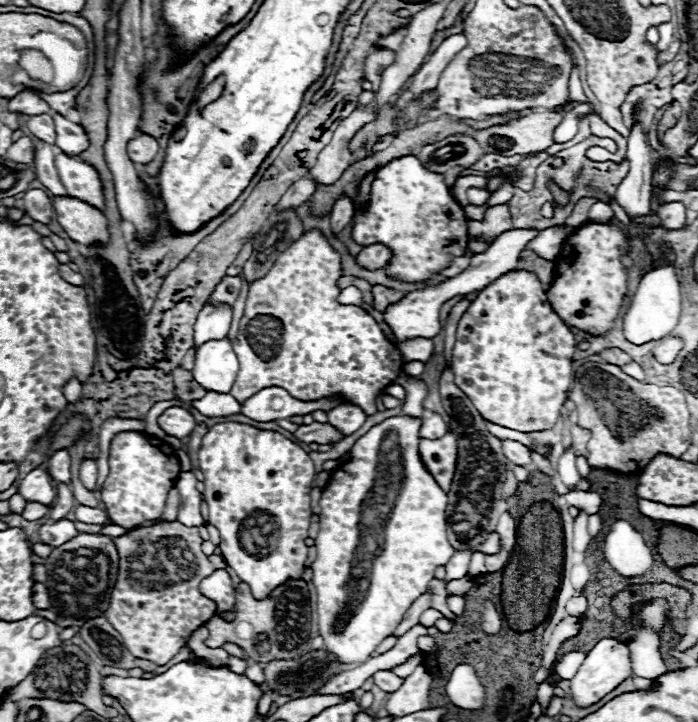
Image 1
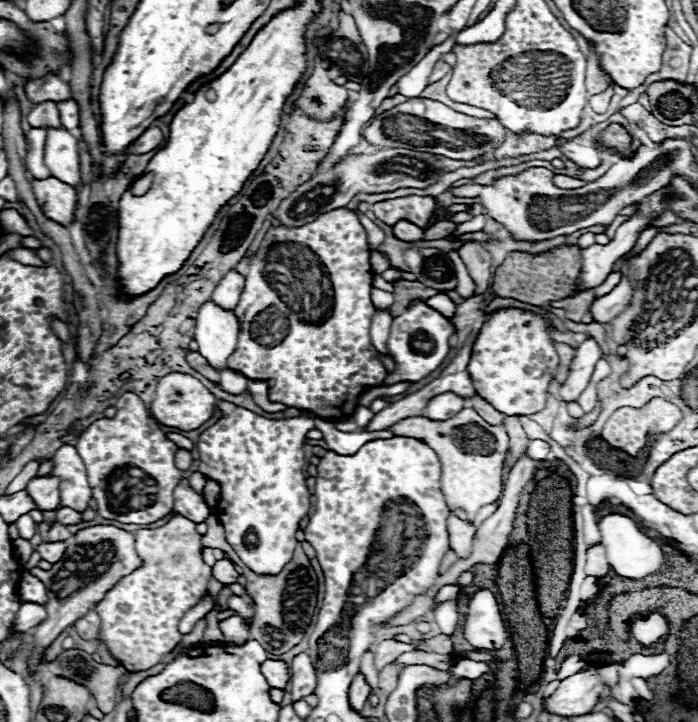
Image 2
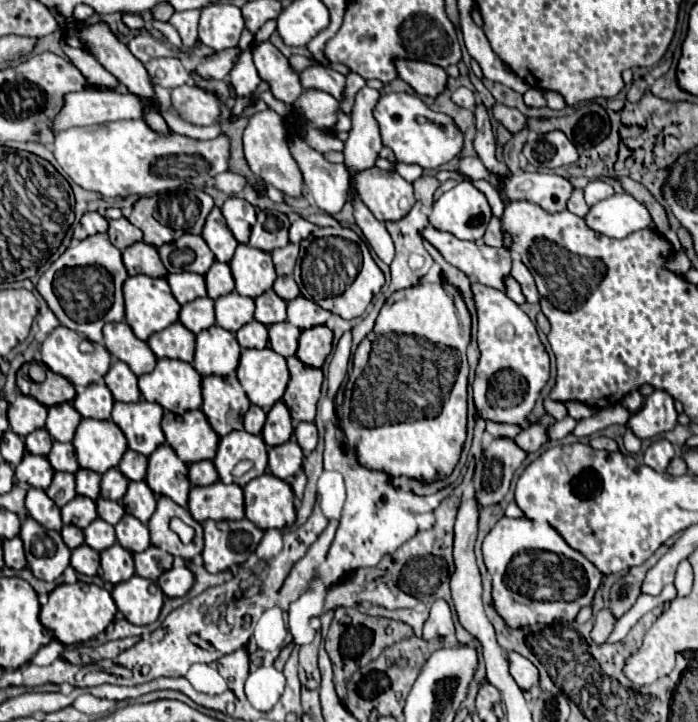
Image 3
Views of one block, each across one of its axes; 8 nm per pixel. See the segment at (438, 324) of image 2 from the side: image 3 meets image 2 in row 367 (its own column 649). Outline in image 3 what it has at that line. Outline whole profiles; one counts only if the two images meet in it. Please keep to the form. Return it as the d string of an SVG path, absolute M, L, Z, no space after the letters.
M654 390L638 412L630 412L626 422L626 428L630 428L640 440L670 432L676 426L678 412L674 408L674 398L664 390Z

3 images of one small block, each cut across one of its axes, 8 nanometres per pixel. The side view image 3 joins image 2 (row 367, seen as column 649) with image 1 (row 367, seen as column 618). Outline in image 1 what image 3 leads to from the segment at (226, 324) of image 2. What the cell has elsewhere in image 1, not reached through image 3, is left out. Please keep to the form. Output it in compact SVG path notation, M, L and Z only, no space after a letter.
M228 336L222 340L208 340L198 348L192 374L206 390L220 394L230 392L238 374L238 358Z

